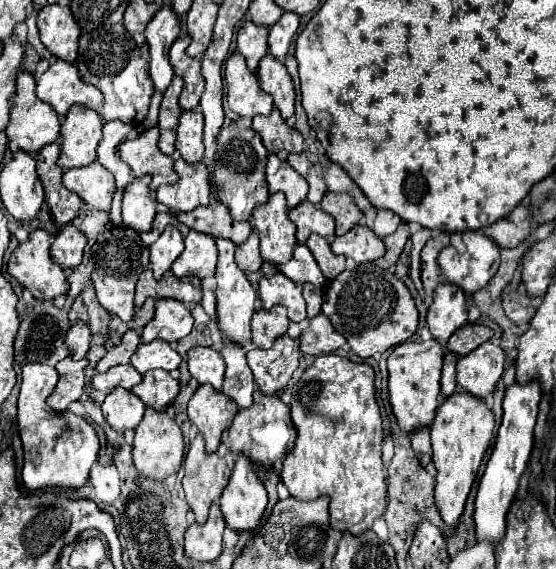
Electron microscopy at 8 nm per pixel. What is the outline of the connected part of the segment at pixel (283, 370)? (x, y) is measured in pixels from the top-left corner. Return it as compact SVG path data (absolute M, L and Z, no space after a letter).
M284 335L278 337L270 349L250 349L248 365L254 373L254 381L264 395L274 395L286 387L294 369L298 367L298 343Z

